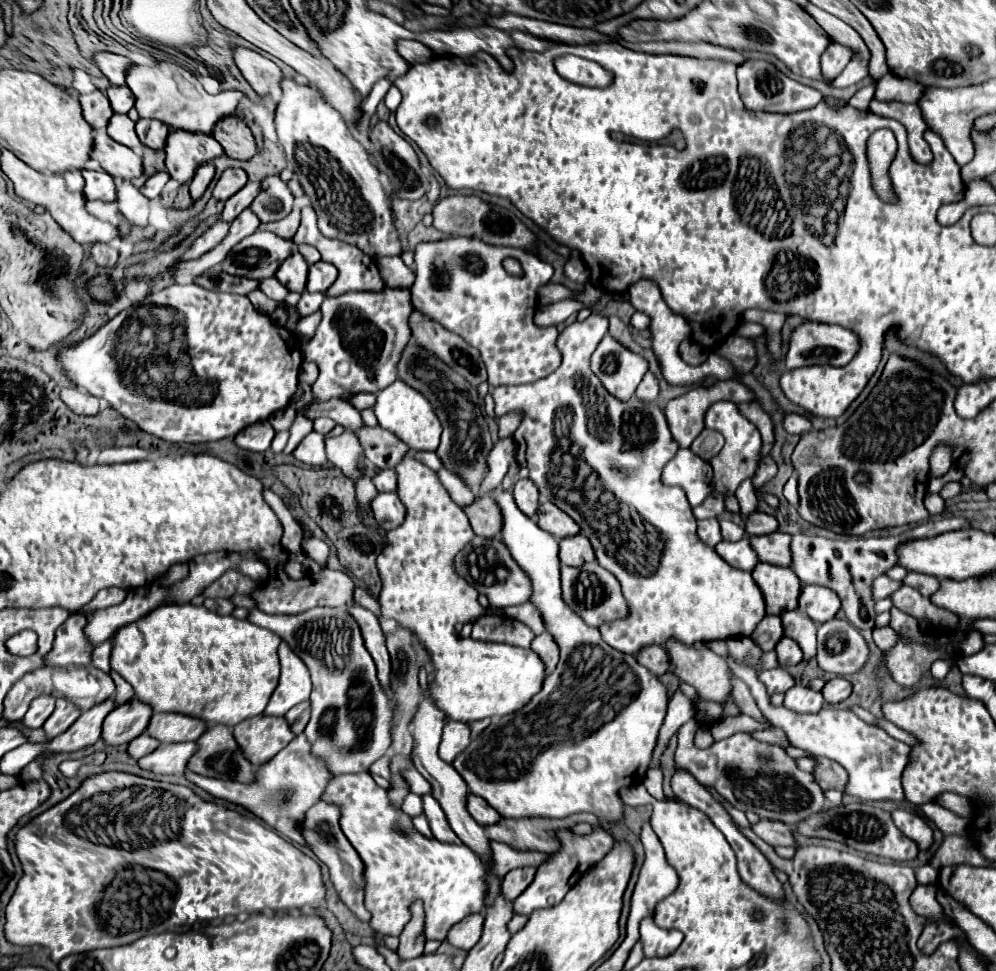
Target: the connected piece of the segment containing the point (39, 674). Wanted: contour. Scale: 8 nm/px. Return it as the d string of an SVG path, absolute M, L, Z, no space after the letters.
M48 668L24 674L4 698L3 718L9 722L20 721L36 696L52 694L52 688L48 684L52 686L52 670Z

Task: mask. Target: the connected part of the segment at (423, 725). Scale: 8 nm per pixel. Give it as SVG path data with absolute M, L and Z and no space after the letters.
M422 700L418 706L418 712L414 716L416 720L412 720L412 736L414 736L414 752L412 752L412 762L416 766L416 770L432 784L432 796L440 802L446 820L450 824L450 828L456 832L456 836L462 840L462 844L468 844L468 848L472 848L478 856L484 856L484 852L488 852L488 836L484 832L484 828L480 824L476 824L472 820L472 816L466 812L466 794L468 794L468 786L462 780L462 776L444 760L438 758L438 744L440 744L440 736L442 736L442 726L446 722L444 712L440 712L432 700Z

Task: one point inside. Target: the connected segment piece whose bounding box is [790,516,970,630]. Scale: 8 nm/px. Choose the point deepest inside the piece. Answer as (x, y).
(848, 567)

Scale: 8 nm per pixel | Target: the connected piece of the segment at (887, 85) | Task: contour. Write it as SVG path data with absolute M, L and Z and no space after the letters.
M886 74L884 78L880 78L876 82L876 98L878 100L918 102L922 92L924 92L922 84L908 80L908 78L900 78L896 74Z

